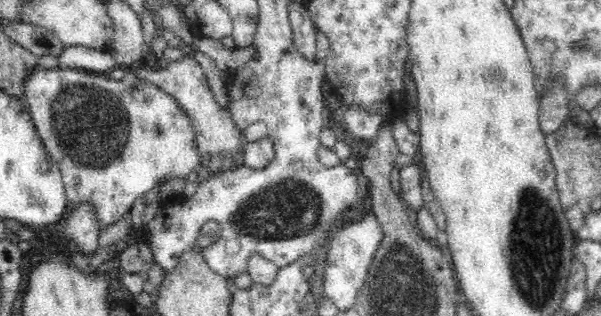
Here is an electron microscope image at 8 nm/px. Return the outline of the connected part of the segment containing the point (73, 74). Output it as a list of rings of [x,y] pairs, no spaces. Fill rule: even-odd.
[[[39,64],[32,69],[25,78],[24,101],[29,106],[35,133],[47,154],[58,164],[67,201],[76,206],[87,203],[93,209],[98,226],[116,223],[142,194],[152,190],[158,182],[186,178],[201,165],[192,116],[154,83],[139,79],[129,70],[120,81],[112,81],[104,75],[84,70],[58,67],[46,71]]]

